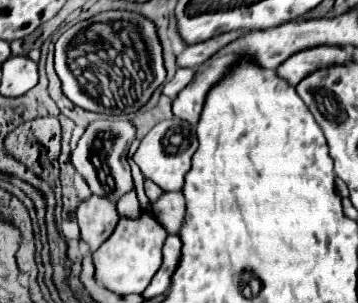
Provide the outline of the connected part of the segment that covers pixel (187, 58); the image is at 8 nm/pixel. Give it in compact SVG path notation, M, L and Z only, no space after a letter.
M235 30L235 32L227 32L227 34L221 34L217 38L211 38L209 42L201 42L197 46L187 46L179 56L177 56L177 64L179 66L195 66L199 68L205 60L209 60L217 50L221 50L223 46L227 46L229 42L237 40L243 32L241 30Z

